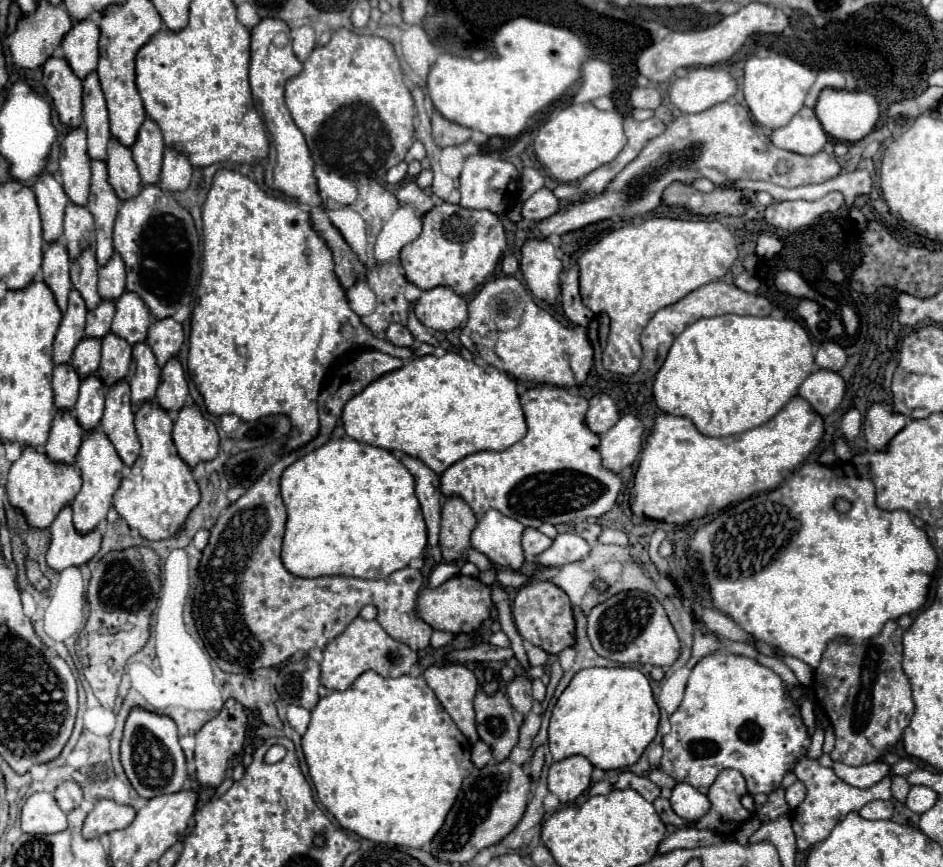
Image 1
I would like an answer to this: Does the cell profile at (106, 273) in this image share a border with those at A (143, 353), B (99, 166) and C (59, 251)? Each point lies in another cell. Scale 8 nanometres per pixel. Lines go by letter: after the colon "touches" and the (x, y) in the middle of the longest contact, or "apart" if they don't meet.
A: apart
B: touches (107, 260)
C: apart

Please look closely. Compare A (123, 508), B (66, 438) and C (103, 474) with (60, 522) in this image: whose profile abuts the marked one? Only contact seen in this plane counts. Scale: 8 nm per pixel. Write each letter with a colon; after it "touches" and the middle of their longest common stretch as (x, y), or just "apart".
A: apart
B: apart
C: touches (75, 526)

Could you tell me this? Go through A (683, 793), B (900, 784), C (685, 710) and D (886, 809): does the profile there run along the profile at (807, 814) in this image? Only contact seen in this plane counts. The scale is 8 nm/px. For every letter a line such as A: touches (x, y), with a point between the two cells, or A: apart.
A: apart
B: touches (890, 786)
C: touches (797, 762)
D: touches (871, 801)

